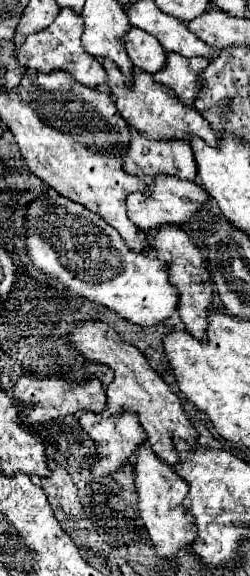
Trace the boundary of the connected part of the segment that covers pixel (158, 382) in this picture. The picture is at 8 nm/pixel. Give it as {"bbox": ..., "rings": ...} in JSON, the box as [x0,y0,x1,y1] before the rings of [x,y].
{"bbox":[68,322,198,466],"rings":[[[86,322],[82,328],[74,328],[68,336],[72,346],[82,352],[82,356],[88,362],[100,362],[114,370],[114,380],[106,388],[106,406],[103,414],[113,416],[120,410],[132,410],[138,412],[140,424],[146,430],[150,438],[150,448],[170,466],[176,466],[180,462],[180,456],[174,448],[176,436],[188,442],[188,446],[198,446],[196,428],[192,426],[190,418],[186,416],[180,398],[170,390],[170,386],[150,368],[146,356],[132,344],[122,342],[120,336],[108,328],[104,322]]]}

